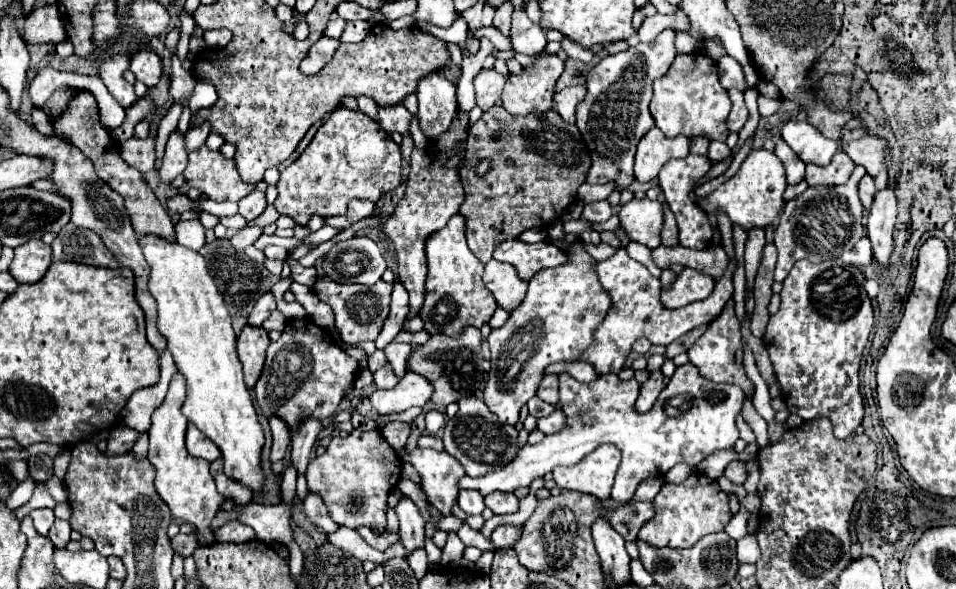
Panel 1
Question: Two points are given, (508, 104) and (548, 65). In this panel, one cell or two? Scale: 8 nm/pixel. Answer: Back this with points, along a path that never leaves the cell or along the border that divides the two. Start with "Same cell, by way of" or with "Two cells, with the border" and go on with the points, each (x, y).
Same cell, by way of (524, 79)

